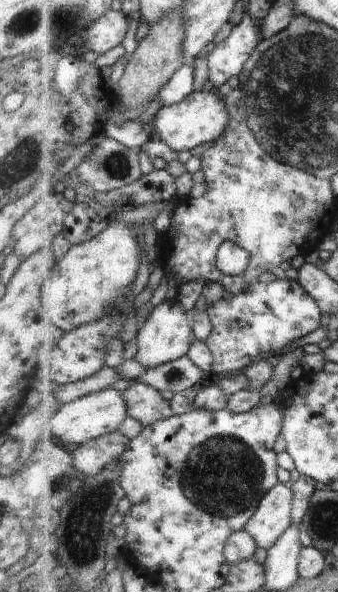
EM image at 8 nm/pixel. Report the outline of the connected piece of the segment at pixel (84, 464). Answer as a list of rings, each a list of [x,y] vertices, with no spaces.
[[[119,430],[74,447],[75,467],[86,476],[100,475],[107,465],[128,450],[131,440]]]

